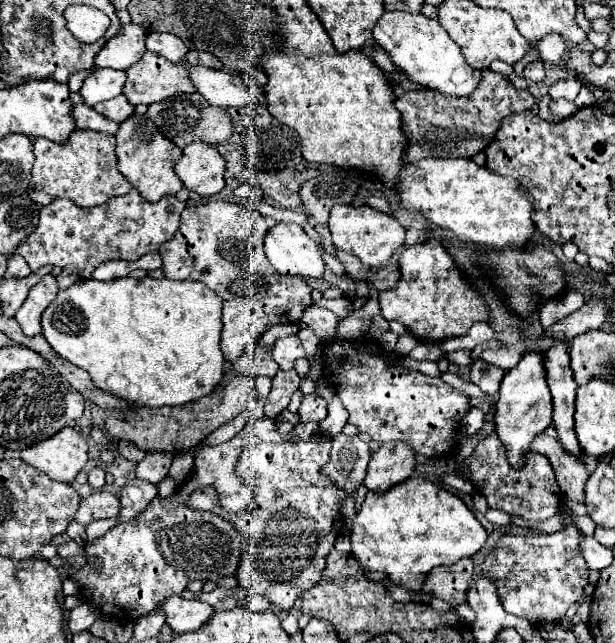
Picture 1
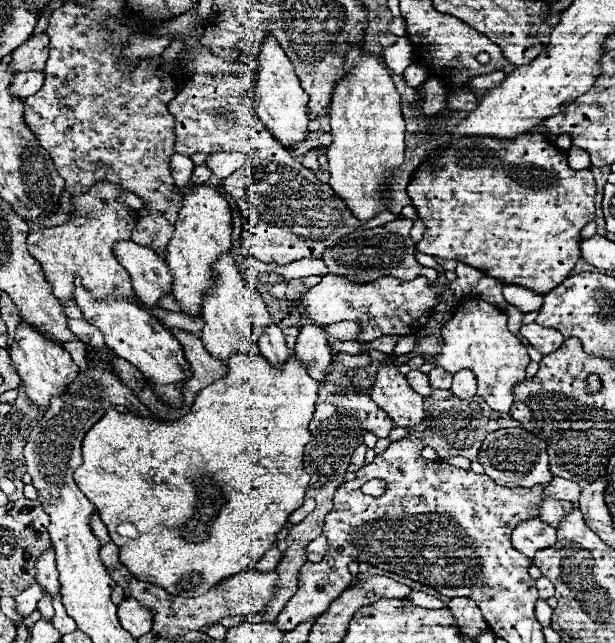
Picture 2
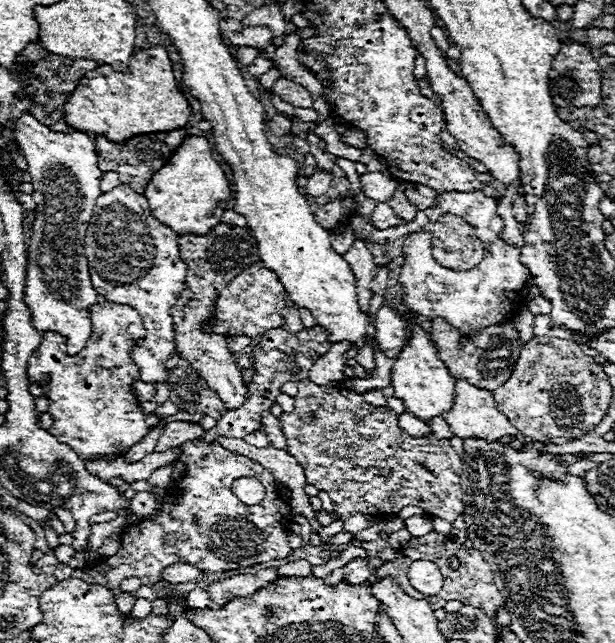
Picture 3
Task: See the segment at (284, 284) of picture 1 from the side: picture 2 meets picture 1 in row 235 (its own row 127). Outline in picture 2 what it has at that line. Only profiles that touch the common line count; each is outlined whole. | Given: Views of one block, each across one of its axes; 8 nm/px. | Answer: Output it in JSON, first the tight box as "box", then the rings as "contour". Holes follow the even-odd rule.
{"box":[168,70,398,264],"contour":[[[253,70],[248,72],[236,72],[236,74],[230,74],[230,76],[228,76],[228,74],[202,74],[202,76],[192,76],[192,78],[182,86],[182,90],[178,92],[178,96],[168,104],[170,114],[176,118],[176,128],[174,128],[174,132],[176,132],[176,152],[178,152],[178,154],[192,156],[192,154],[198,154],[198,152],[206,152],[206,154],[242,152],[242,154],[250,156],[250,164],[246,164],[246,166],[240,168],[238,172],[234,172],[234,174],[230,174],[228,178],[224,178],[224,190],[234,198],[234,202],[240,206],[240,212],[242,212],[242,220],[244,220],[244,228],[242,228],[242,250],[244,250],[244,254],[250,254],[250,256],[254,256],[254,258],[260,260],[260,262],[276,262],[276,264],[290,264],[290,262],[294,262],[294,260],[302,260],[302,258],[320,258],[320,254],[324,254],[324,250],[326,250],[328,246],[334,246],[340,238],[348,236],[352,230],[356,230],[356,228],[378,228],[378,226],[384,226],[384,224],[396,220],[398,216],[392,214],[392,212],[378,212],[374,218],[370,218],[370,220],[364,222],[364,226],[362,226],[360,220],[352,216],[352,212],[348,210],[348,206],[344,204],[344,200],[342,200],[328,184],[322,184],[322,182],[314,176],[312,170],[304,168],[288,150],[284,150],[284,146],[282,146],[278,140],[272,138],[272,134],[268,134],[268,130],[266,130],[266,126],[260,122],[260,118],[258,118],[258,114],[256,114],[256,108],[254,108],[254,102],[252,102],[252,90],[257,86],[258,75],[256,81],[256,74],[258,70],[252,71]]]}

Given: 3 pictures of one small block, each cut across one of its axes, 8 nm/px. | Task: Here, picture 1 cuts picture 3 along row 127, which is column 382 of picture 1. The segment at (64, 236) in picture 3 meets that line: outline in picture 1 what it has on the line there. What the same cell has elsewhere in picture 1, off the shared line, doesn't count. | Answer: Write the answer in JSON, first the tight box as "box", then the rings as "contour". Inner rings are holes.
{"box":[374,12,480,96],"contour":[[[384,12],[374,26],[374,40],[390,54],[394,64],[408,74],[410,80],[426,84],[448,96],[468,96],[480,82],[480,70],[472,68],[454,40],[434,18],[410,12]]]}

